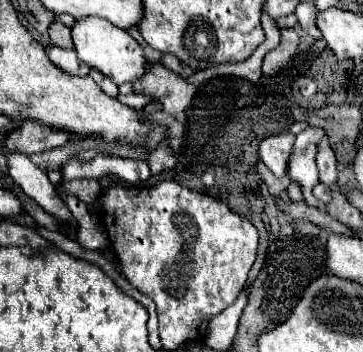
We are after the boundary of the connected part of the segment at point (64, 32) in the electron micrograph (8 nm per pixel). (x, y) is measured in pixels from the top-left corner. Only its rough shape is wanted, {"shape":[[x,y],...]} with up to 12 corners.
{"shape":[[55,20],[49,28],[51,44],[73,48],[71,28]]}

